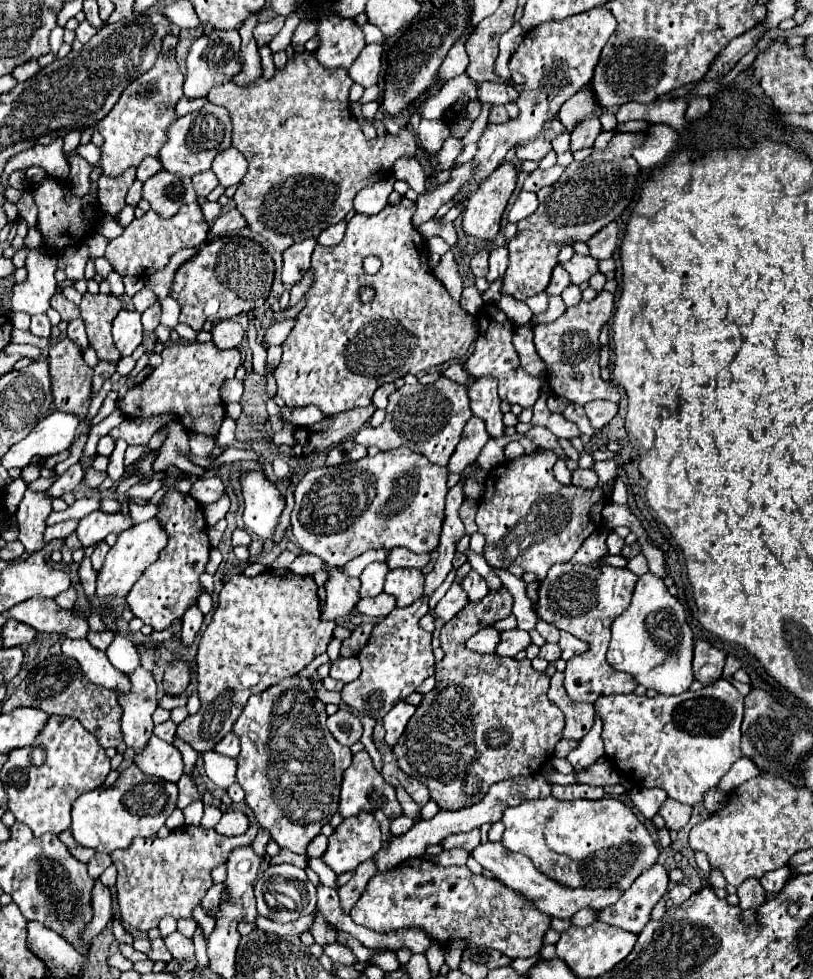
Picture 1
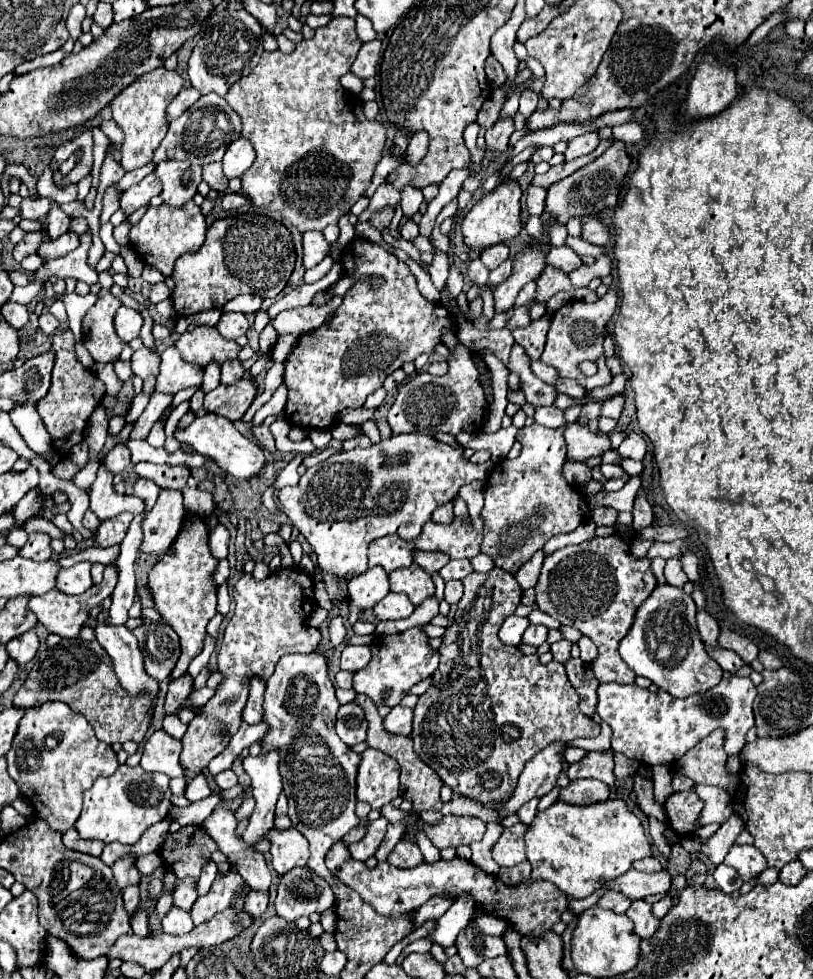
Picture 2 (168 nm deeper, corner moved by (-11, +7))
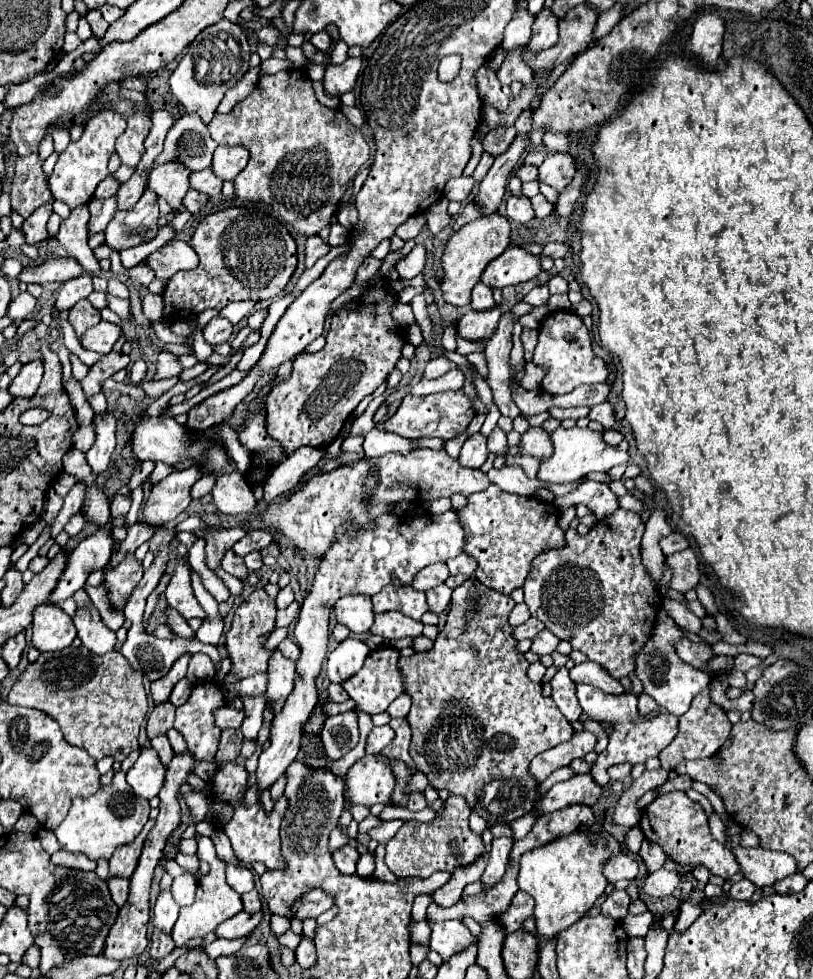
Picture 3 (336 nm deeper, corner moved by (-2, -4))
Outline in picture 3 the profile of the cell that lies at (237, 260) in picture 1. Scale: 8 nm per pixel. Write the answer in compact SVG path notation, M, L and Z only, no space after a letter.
M225 208L221 212L205 216L199 226L193 232L191 238L193 250L199 254L199 266L195 270L177 272L165 288L165 318L167 320L187 320L207 308L225 308L229 302L235 300L269 300L275 298L291 280L295 268L297 268L297 244L295 238L289 234L289 230L265 214L263 210L255 208Z

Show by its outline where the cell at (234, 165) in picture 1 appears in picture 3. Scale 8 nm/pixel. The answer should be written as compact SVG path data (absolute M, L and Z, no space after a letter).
M217 146L213 152L213 172L221 180L233 180L247 164L249 152L243 146Z

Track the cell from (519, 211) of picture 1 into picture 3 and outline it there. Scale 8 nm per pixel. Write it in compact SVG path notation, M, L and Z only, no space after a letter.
M511 196L507 200L507 216L515 222L529 222L533 220L533 208L531 208L531 200L529 198L517 198L517 196Z

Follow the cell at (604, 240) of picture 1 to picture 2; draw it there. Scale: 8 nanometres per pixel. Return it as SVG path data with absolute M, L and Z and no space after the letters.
M588 219L582 227L582 239L594 245L608 245L612 241L612 231L600 219Z

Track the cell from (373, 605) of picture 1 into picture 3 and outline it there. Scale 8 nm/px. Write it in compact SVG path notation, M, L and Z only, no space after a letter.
M387 612L383 616L375 616L375 622L369 632L387 640L417 638L423 632L423 624L407 620L407 616L399 616L397 612Z

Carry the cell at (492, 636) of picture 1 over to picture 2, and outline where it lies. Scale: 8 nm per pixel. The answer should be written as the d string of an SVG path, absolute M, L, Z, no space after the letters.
M510 615L510 617L502 623L502 627L500 627L500 631L498 631L498 637L500 637L500 641L502 641L504 645L520 645L522 633L526 631L528 625L530 625L530 623L528 623L526 617Z

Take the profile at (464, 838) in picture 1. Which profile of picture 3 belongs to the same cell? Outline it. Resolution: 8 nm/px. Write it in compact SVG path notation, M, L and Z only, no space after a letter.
M451 794L445 800L445 808L441 814L437 814L431 822L417 822L409 820L405 822L399 832L387 842L387 854L385 864L387 868L397 876L419 876L427 878L433 872L449 872L453 874L455 868L463 868L473 864L479 856L485 854L485 846L479 834L471 832L469 828L469 806L461 796Z

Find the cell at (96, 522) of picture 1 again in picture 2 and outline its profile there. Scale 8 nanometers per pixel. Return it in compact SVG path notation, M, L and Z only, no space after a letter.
M100 467L98 477L96 477L94 485L90 487L90 509L104 523L124 511L128 511L132 515L144 515L146 503L140 497L118 495L112 487L112 475L104 467Z

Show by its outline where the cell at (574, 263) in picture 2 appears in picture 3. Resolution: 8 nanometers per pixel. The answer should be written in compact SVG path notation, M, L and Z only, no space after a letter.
M509 246L499 258L489 262L481 276L481 282L493 288L505 288L519 282L527 282L541 272L543 270L537 256L529 254L519 246Z

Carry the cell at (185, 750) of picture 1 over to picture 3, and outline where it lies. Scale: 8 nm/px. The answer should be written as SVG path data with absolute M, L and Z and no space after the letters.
M201 836L197 838L197 844L199 844L199 858L207 860L209 866L211 866L211 874L207 874L201 882L199 882L199 888L197 888L197 898L195 898L195 904L187 906L187 908L181 908L179 912L179 920L175 922L173 926L173 940L177 946L183 946L187 940L191 938L203 938L207 932L215 930L221 922L233 918L235 914L239 914L243 910L243 902L241 902L241 896L231 890L231 886L225 882L225 862L217 858L215 854L215 846L213 842L207 838L207 836Z

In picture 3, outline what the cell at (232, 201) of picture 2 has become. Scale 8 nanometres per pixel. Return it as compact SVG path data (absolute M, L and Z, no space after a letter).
M189 190L183 198L183 206L191 212L191 214L197 214L207 202L207 196L203 192L197 192L197 190Z

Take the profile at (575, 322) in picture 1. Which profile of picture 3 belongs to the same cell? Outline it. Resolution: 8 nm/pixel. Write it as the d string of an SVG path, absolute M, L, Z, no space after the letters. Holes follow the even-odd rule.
M551 312L541 328L539 328L539 344L535 348L533 360L537 364L543 364L549 372L541 382L541 390L547 394L567 394L575 390L581 384L597 384L605 382L609 370L607 364L593 354L589 330L583 324L583 320L573 312ZM565 334L575 334L575 342L567 342Z

